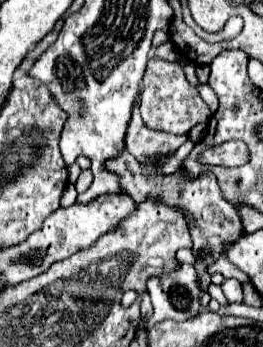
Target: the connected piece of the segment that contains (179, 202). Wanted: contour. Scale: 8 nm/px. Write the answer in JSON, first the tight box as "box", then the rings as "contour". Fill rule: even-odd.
{"box":[105,149,241,267],"contour":[[[123,149],[123,153],[107,161],[105,167],[109,169],[109,173],[117,173],[119,185],[123,185],[123,189],[135,199],[135,203],[147,201],[147,197],[159,197],[159,201],[167,201],[167,205],[181,209],[191,229],[193,255],[197,257],[197,263],[201,267],[207,267],[217,261],[217,257],[223,253],[225,243],[233,243],[241,237],[239,215],[235,207],[223,199],[219,183],[212,173],[201,173],[197,179],[189,179],[185,175],[185,169],[179,167],[173,175],[161,175],[163,165],[173,157],[173,153],[175,151],[141,163],[127,149]]]}

